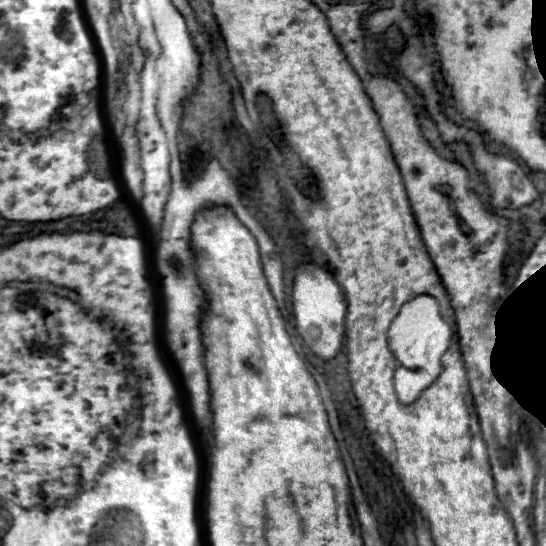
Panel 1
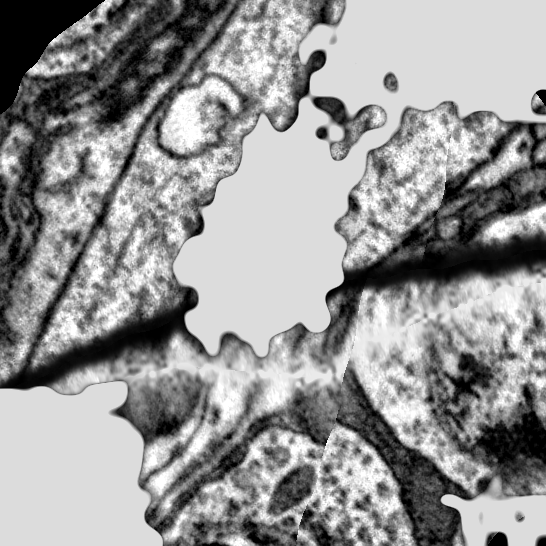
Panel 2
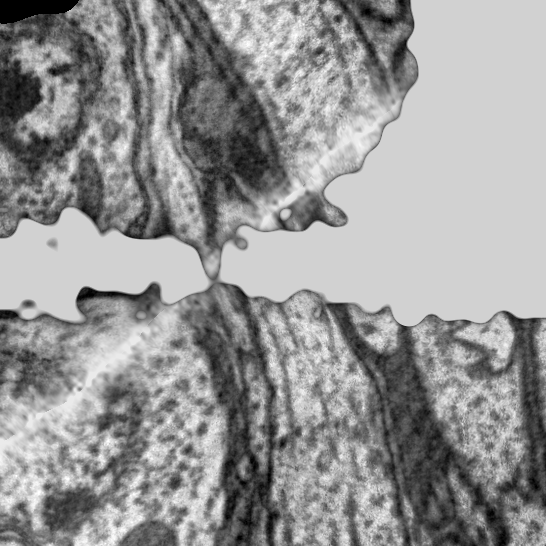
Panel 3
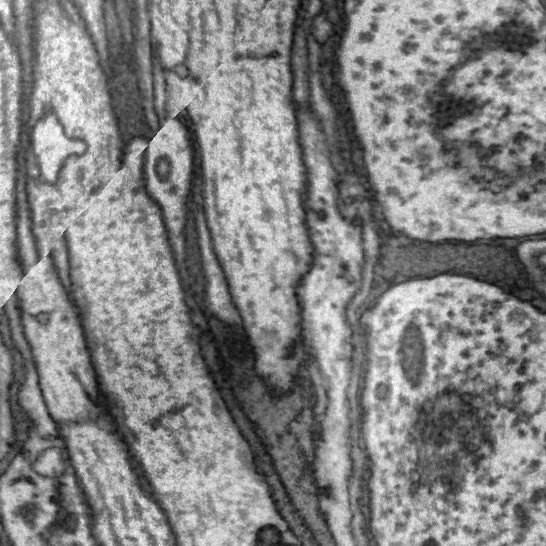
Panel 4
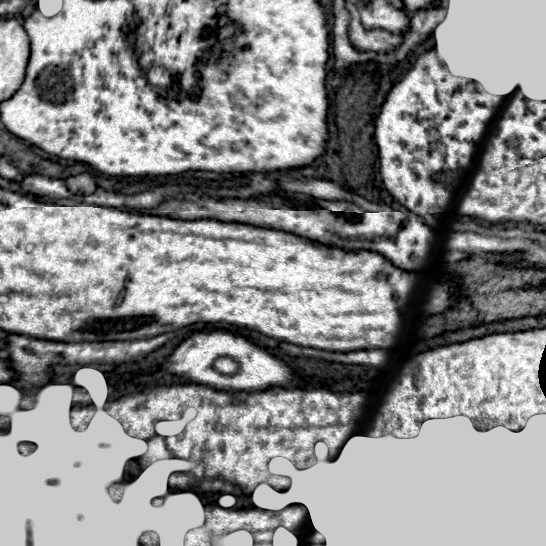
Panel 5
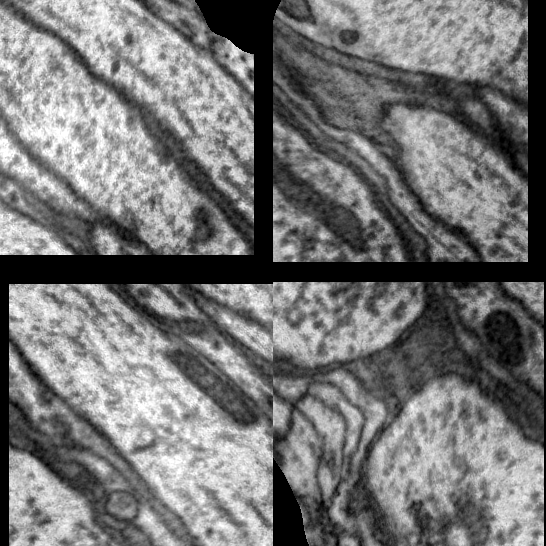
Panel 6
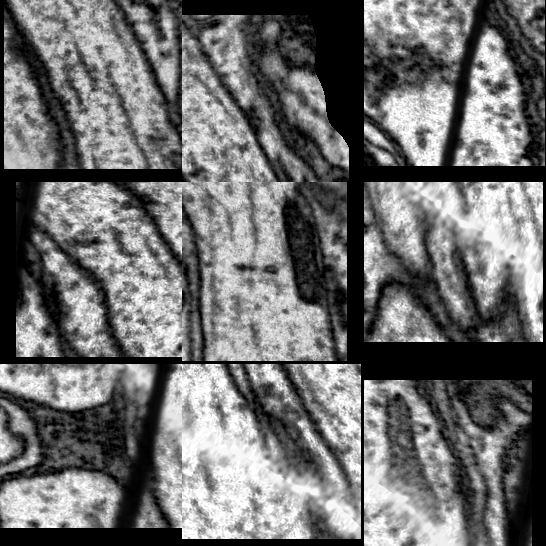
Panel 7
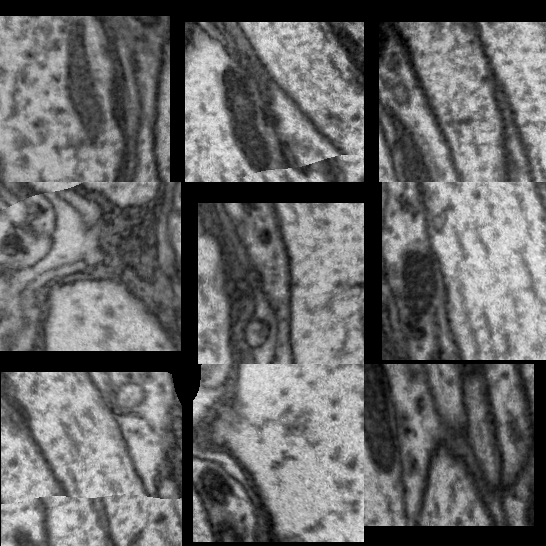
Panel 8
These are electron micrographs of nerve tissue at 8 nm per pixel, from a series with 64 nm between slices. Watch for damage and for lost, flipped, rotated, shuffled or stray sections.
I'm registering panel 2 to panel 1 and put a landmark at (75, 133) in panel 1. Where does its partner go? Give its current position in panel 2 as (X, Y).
(291, 514)

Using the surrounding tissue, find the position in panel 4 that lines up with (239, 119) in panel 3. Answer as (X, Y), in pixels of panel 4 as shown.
(238, 381)

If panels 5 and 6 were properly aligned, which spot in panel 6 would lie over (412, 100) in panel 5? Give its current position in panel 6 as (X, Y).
(340, 343)

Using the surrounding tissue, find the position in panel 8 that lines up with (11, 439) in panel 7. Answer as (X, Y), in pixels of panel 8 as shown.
(67, 239)

